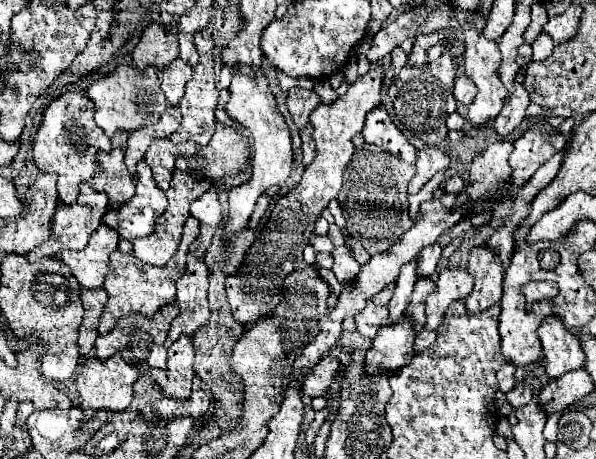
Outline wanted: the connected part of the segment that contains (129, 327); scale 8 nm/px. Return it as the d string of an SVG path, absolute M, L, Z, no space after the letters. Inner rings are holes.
M128 316L116 322L114 330L110 334L98 336L96 338L96 356L106 360L110 358L114 352L120 352L120 356L130 362L136 364L140 368L166 368L166 334L168 334L168 324L166 322L158 322L156 318L146 318L146 316Z

